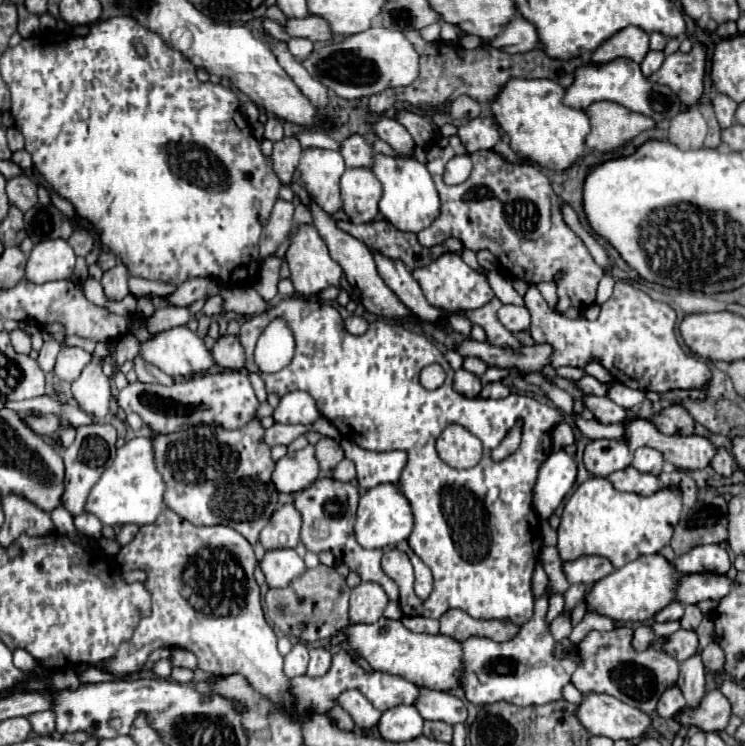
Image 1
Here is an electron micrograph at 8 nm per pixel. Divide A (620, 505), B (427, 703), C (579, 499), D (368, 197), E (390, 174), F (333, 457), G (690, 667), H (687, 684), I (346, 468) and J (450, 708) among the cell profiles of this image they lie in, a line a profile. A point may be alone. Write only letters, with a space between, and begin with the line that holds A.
A C
B J
D
E
F
G H
I

